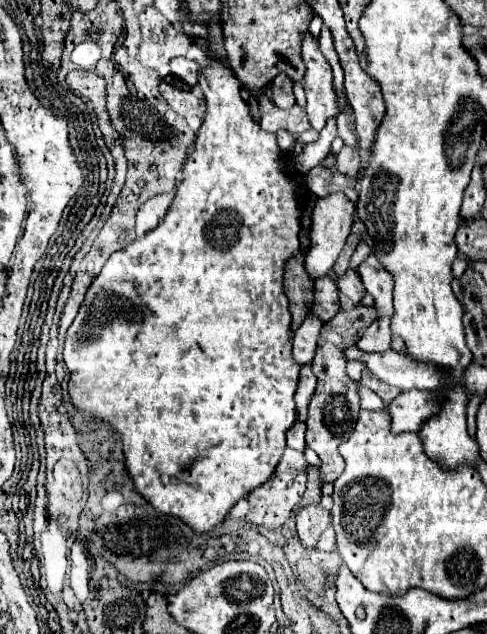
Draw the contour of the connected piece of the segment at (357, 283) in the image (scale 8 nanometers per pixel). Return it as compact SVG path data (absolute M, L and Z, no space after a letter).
M346 269L342 275L338 275L336 277L336 285L338 285L342 295L352 299L352 303L360 303L364 293L366 293L360 275L356 271L352 271L352 269Z

